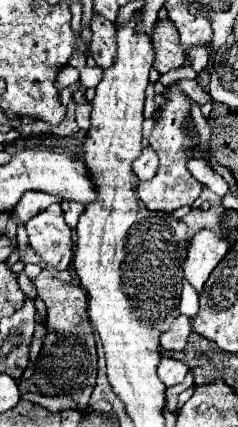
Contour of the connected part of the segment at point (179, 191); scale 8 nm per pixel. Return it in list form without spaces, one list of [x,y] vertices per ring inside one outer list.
[[[172,82],[166,88],[166,104],[160,108],[160,118],[156,120],[156,126],[150,134],[150,146],[154,152],[160,156],[160,168],[158,174],[152,180],[140,182],[138,184],[138,196],[148,206],[148,210],[162,210],[162,212],[172,212],[182,206],[190,206],[202,192],[202,184],[190,174],[186,168],[186,160],[190,158],[190,136],[188,136],[188,116],[190,116],[190,100],[188,96]]]

